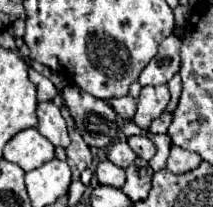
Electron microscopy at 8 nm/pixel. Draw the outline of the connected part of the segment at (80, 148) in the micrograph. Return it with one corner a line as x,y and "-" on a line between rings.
66,106
62,108
62,116
68,122
68,130
70,130
70,138
72,138
72,144
66,148
66,154
68,154
68,160
66,162
72,168
72,180
78,180
80,178
80,172
90,166
92,152
90,152
90,146
84,142
84,138
78,134
78,130
74,126
74,120
70,118

